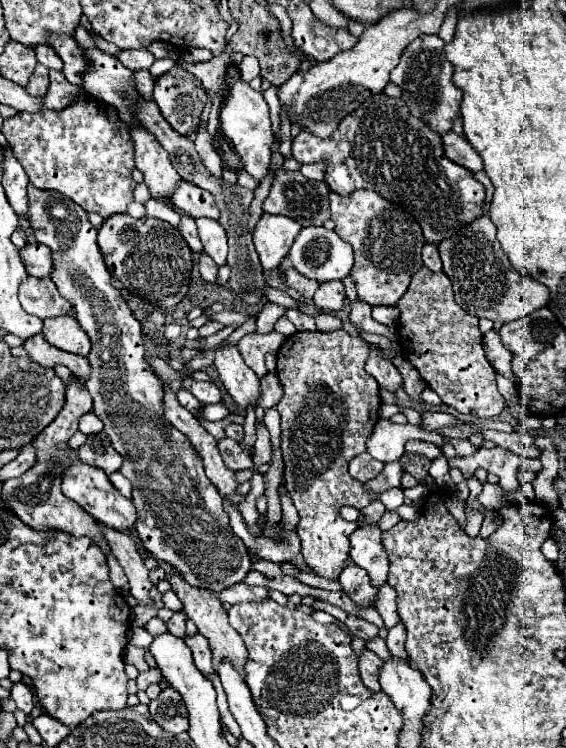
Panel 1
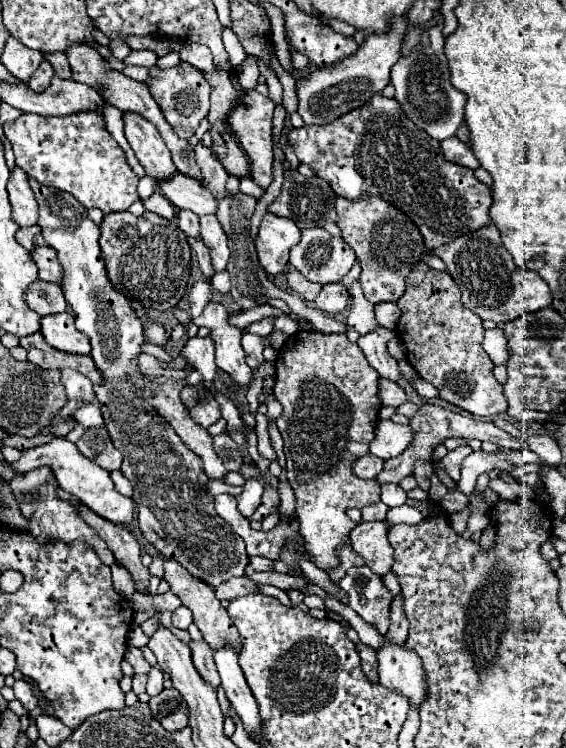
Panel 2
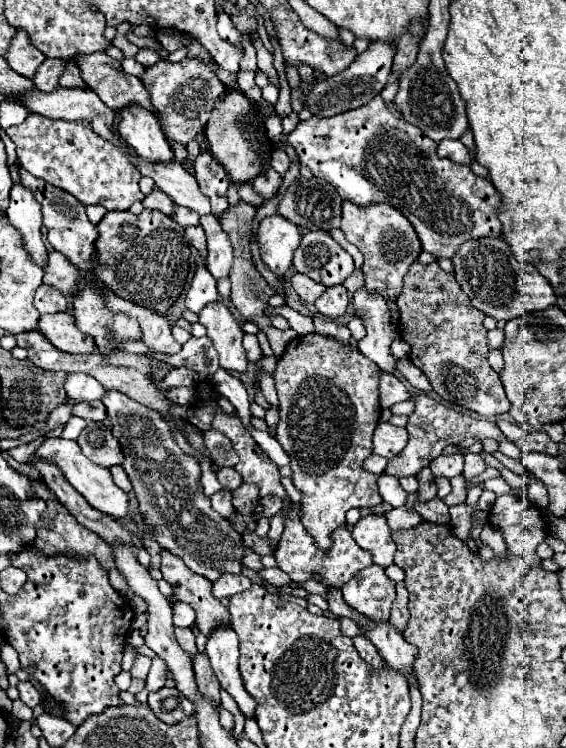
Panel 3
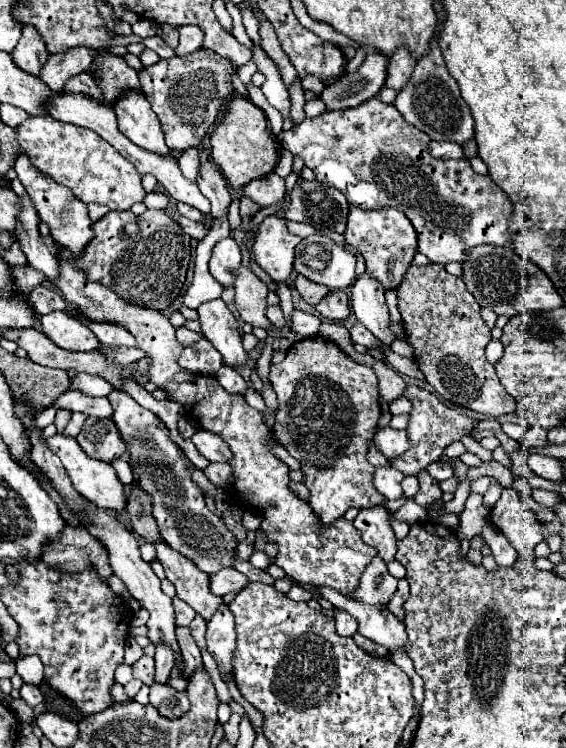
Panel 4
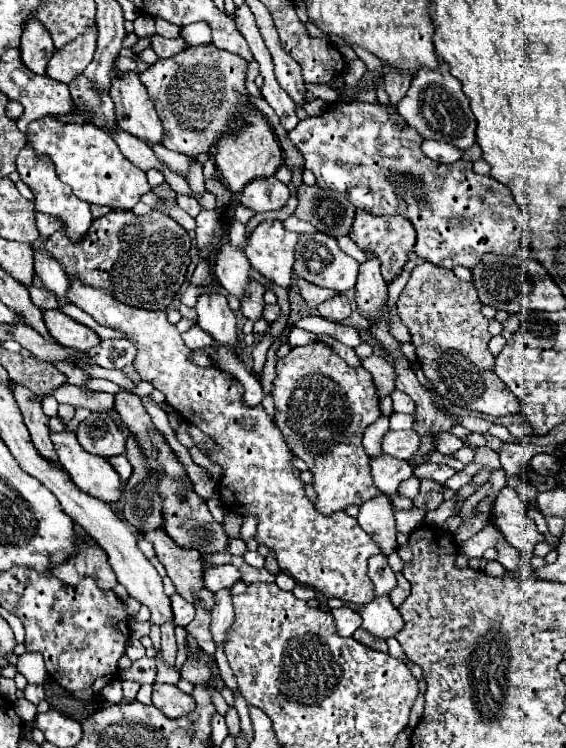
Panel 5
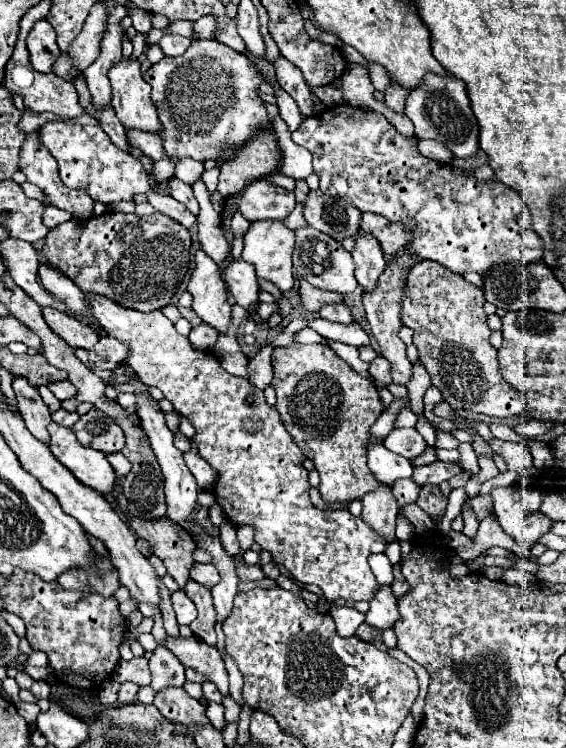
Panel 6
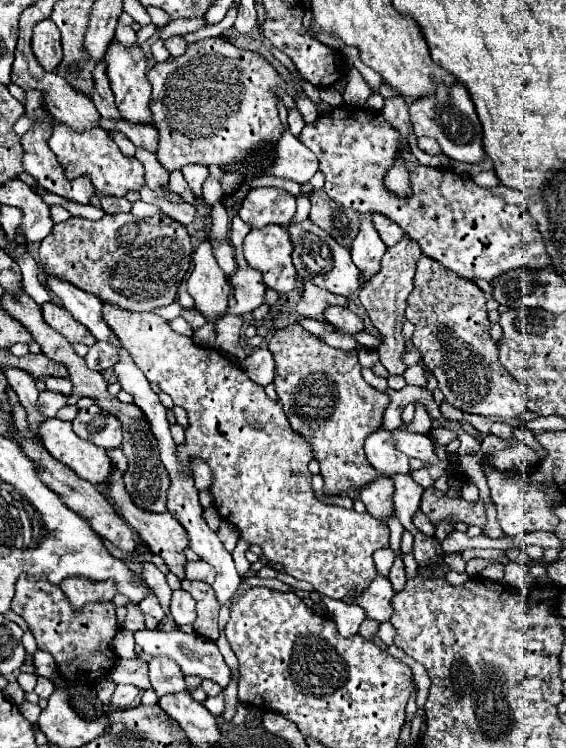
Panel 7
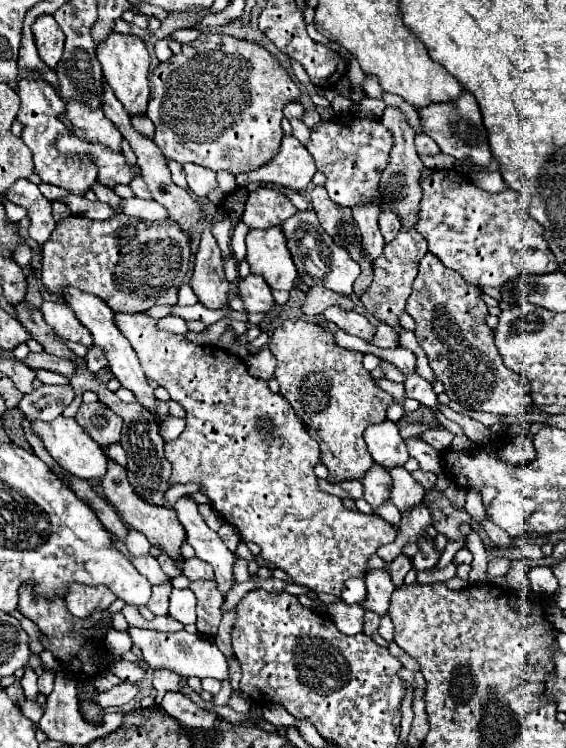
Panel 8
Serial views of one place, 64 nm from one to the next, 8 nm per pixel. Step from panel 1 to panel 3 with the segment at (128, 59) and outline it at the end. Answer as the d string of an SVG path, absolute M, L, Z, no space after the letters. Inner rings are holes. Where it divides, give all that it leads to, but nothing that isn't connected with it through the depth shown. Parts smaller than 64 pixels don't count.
M142 48L142 50L136 54L136 60L138 60L144 68L148 68L148 66L156 64L156 62L160 60L160 56L158 56L158 52L152 50L152 48Z

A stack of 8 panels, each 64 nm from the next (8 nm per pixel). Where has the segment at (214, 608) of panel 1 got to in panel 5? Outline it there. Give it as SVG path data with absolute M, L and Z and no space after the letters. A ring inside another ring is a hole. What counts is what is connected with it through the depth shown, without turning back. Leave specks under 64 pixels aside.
M158 528L152 532L142 532L142 538L154 544L156 556L164 564L178 594L184 596L188 602L194 602L194 598L200 596L204 600L204 606L212 608L214 596L202 584L200 552L196 552L194 548L180 548L164 532L164 528Z

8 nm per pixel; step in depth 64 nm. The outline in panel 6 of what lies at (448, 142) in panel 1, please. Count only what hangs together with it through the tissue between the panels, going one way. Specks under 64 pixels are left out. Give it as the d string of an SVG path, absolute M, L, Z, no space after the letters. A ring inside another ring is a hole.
M418 140L418 150L422 156L438 162L450 162L454 156L436 140Z

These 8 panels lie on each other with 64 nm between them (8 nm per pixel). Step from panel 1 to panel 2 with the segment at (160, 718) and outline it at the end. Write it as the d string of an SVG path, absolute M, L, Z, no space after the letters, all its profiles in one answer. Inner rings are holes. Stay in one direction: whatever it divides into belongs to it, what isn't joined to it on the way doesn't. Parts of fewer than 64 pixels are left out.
M164 688L160 694L152 696L148 706L166 730L178 730L188 724L188 704L180 700L180 692L174 688Z

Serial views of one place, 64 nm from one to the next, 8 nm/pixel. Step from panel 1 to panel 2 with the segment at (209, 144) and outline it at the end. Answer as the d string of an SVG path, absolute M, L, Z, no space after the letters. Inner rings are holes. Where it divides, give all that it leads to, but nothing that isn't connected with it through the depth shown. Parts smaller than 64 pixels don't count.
M202 144L196 146L196 162L202 172L202 186L212 192L214 200L220 202L226 196L226 180L228 172L220 164L220 160L214 156L214 152Z

